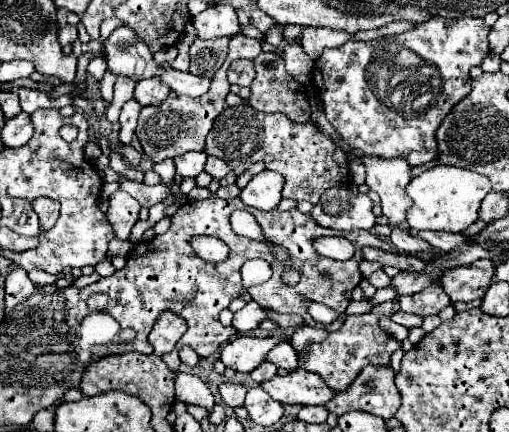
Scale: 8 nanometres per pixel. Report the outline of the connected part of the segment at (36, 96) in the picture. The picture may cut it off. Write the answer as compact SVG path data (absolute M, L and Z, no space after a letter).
M20 88L18 96L20 96L20 108L26 114L36 112L38 108L62 108L62 106L68 106L68 104L74 102L74 98L68 96L68 94L58 96L58 98L50 98L46 92L28 90L28 88Z

